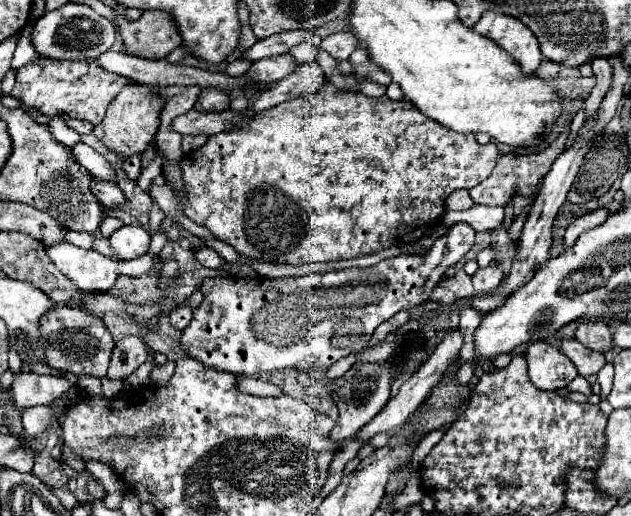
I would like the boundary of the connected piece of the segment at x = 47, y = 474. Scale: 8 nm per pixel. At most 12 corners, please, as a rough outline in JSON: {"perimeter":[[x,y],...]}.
{"perimeter":[[40,452],[34,470],[44,484],[62,488],[68,476],[62,462]]}

